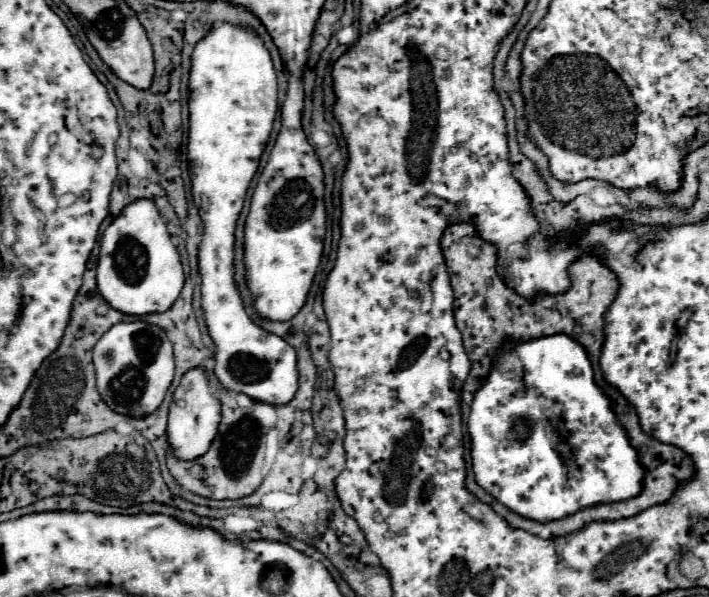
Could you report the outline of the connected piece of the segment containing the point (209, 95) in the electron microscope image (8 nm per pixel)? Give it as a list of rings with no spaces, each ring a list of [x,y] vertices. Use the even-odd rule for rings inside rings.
[[[220,23],[206,37],[202,37],[192,53],[192,71],[190,71],[190,131],[188,131],[188,161],[192,175],[192,197],[204,221],[204,239],[200,243],[198,265],[202,275],[202,309],[208,323],[212,341],[216,343],[216,365],[214,373],[226,389],[234,389],[250,395],[256,401],[284,405],[288,403],[298,389],[298,369],[296,369],[296,351],[282,337],[264,331],[256,325],[240,299],[238,285],[234,281],[234,229],[238,215],[244,205],[246,189],[258,169],[260,155],[266,147],[266,141],[272,131],[274,117],[278,113],[278,83],[272,57],[264,47],[264,41],[256,31]]]

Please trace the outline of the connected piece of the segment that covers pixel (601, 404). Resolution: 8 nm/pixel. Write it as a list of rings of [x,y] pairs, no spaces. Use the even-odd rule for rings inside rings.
[[[550,335],[550,337],[540,337],[540,339],[532,339],[532,341],[522,341],[522,343],[506,343],[508,349],[504,349],[500,353],[500,361],[496,361],[496,365],[492,367],[492,373],[486,377],[484,385],[476,391],[474,403],[472,403],[472,413],[468,419],[468,433],[472,439],[472,469],[476,473],[476,481],[480,487],[484,487],[490,495],[494,495],[500,503],[504,503],[508,509],[512,509],[514,513],[522,515],[522,517],[530,517],[534,521],[552,521],[552,519],[562,519],[566,515],[572,515],[584,507],[590,505],[598,505],[598,503],[610,503],[610,501],[624,501],[630,499],[634,495],[638,495],[642,491],[642,479],[644,479],[644,467],[638,461],[638,453],[636,449],[630,445],[626,431],[622,429],[622,425],[618,423],[614,411],[610,409],[610,399],[604,395],[604,391],[594,383],[594,373],[592,373],[592,365],[588,361],[586,351],[582,349],[582,345],[578,345],[574,339],[570,339],[568,335]],[[524,419],[528,423],[528,431],[524,437],[518,437],[516,433],[516,423]],[[564,435],[568,437],[570,449],[562,449],[562,439]],[[572,457],[578,465],[578,471],[574,475],[574,471],[568,469],[566,459]]]

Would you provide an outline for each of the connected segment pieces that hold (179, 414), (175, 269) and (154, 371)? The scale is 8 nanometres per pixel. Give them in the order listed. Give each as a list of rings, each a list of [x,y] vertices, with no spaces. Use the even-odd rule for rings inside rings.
[[[194,367],[182,375],[180,385],[174,391],[168,415],[168,441],[174,447],[178,459],[196,459],[204,455],[218,433],[220,401],[210,393],[210,383],[204,367]]]
[[[136,199],[126,205],[108,225],[100,241],[98,291],[118,311],[128,315],[146,315],[166,311],[178,299],[184,285],[180,253],[172,243],[166,219],[152,199]]]
[[[120,321],[96,343],[94,367],[98,391],[110,409],[122,415],[146,417],[160,407],[172,383],[172,343],[158,325],[150,325],[146,321]]]

